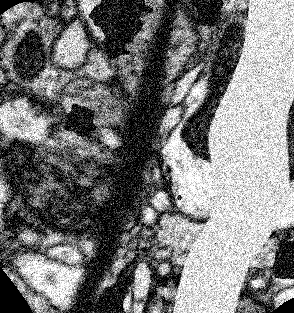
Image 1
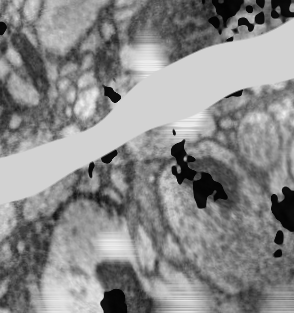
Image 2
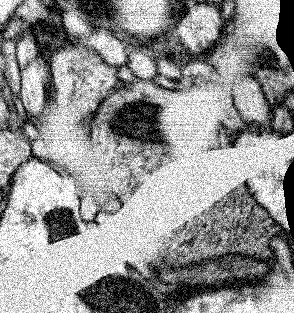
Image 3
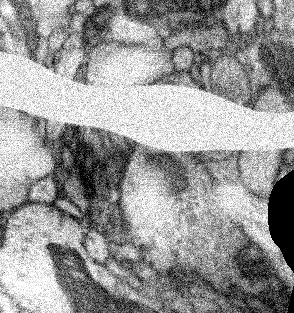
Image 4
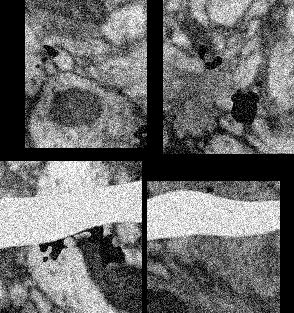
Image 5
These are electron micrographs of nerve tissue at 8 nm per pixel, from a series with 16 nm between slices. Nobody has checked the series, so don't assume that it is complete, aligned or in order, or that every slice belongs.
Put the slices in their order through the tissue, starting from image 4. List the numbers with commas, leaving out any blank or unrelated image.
4, 5, 2, 1, 3

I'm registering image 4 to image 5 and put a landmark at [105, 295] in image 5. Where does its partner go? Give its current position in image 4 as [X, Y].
[70, 302]

